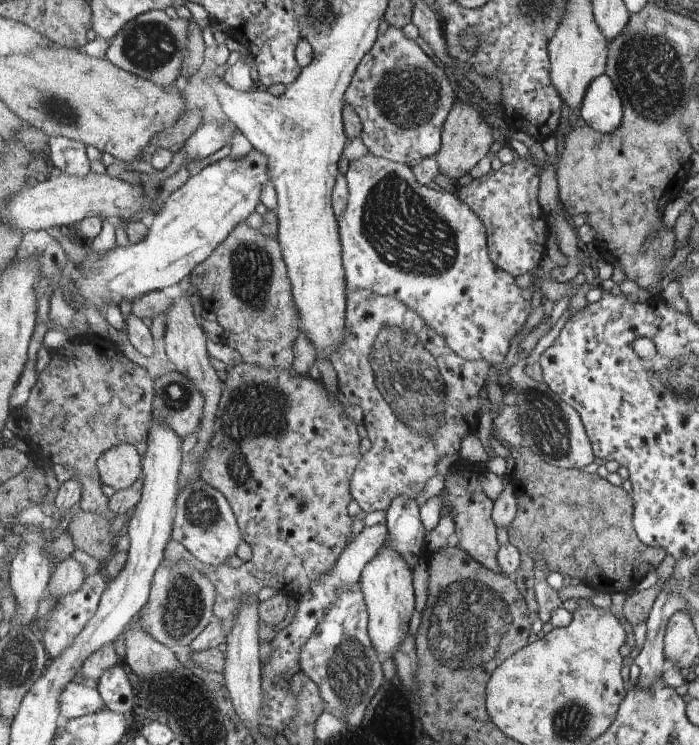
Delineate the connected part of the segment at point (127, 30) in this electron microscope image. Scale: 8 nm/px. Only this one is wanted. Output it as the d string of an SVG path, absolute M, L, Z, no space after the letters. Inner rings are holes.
M151 9L130 20L113 38L107 49L106 58L119 68L136 74L145 80L169 88L175 85L184 67L188 44L191 18L169 18L163 9Z

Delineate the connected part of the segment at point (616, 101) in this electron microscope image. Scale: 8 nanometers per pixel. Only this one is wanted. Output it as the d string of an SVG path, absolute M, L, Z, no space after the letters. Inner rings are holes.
M601 75L589 85L580 116L586 126L600 133L616 131L624 119L624 104L612 77Z

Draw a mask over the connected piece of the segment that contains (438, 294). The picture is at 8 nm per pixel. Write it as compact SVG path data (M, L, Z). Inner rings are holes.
M369 151L364 157L349 162L349 168L345 175L348 180L350 195L348 210L339 218L339 221L344 246L344 267L346 281L348 282L347 292L370 290L380 295L394 296L409 308L418 312L429 325L438 333L441 333L459 356L468 361L488 360L489 364L493 366L501 364L509 354L511 340L525 326L525 322L529 320L529 314L533 312L533 290L530 287L519 288L512 273L499 268L493 262L488 247L487 231L485 225L479 220L477 213L473 212L469 205L465 204L456 193L446 192L433 184L421 184L421 181L416 177L413 166L377 156Z

